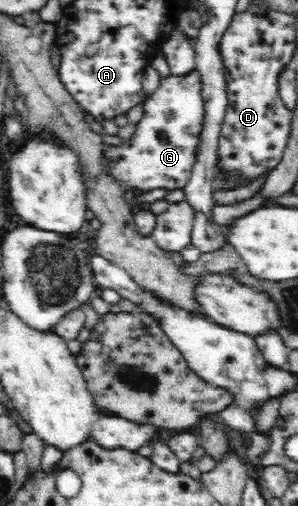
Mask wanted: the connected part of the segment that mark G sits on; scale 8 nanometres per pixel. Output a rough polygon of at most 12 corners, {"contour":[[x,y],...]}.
{"contour":[[199,71],[162,78],[107,167],[133,192],[183,188],[204,117]]}

